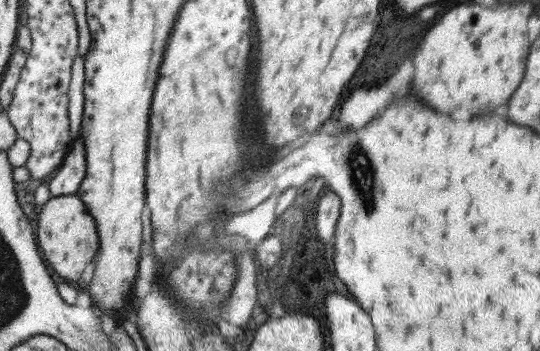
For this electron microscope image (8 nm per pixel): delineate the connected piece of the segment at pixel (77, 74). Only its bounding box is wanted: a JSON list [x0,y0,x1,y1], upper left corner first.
[67,54,83,140]

